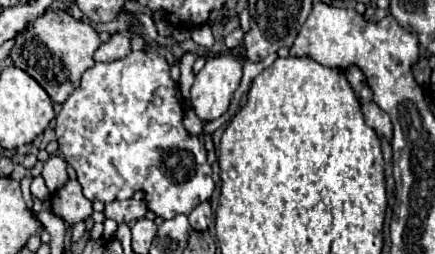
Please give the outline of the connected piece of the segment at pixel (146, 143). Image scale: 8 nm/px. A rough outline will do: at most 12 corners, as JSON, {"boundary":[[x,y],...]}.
{"boundary":[[132,41],[56,115],[88,199],[162,219],[214,191],[170,65]]}

